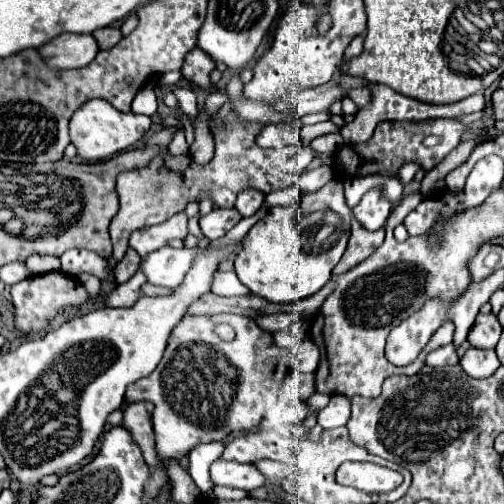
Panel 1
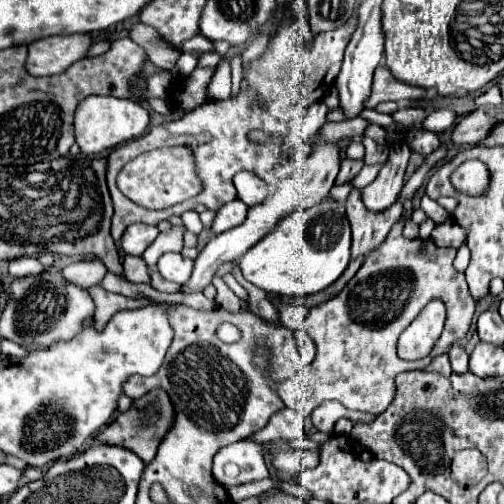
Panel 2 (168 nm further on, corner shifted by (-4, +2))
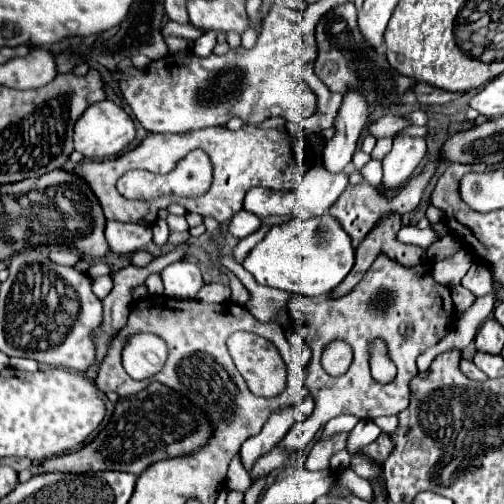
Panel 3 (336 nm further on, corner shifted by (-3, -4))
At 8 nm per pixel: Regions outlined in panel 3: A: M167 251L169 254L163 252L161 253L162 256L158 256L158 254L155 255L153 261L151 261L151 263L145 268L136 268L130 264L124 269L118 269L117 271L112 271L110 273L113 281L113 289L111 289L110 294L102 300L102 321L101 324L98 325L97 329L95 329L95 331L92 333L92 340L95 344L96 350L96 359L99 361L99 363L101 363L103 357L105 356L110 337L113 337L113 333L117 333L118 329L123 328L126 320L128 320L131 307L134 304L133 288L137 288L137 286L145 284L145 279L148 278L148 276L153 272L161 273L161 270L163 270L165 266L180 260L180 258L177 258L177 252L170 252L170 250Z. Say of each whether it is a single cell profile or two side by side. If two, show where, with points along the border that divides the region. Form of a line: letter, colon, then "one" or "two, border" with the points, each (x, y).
A: one

